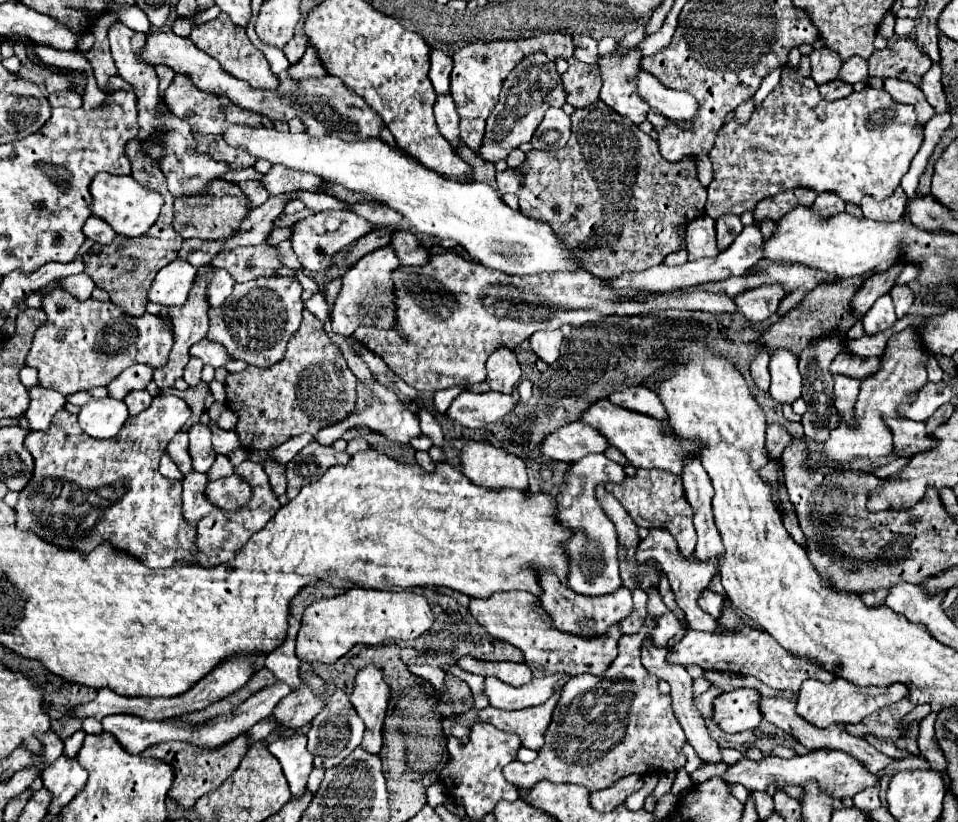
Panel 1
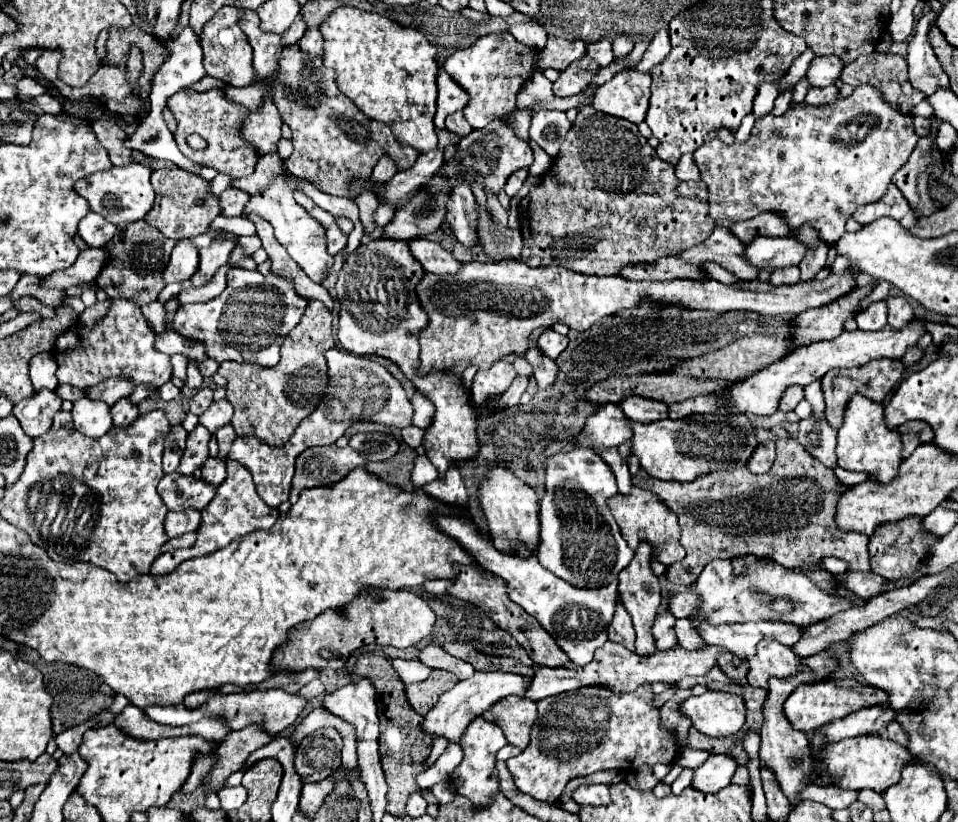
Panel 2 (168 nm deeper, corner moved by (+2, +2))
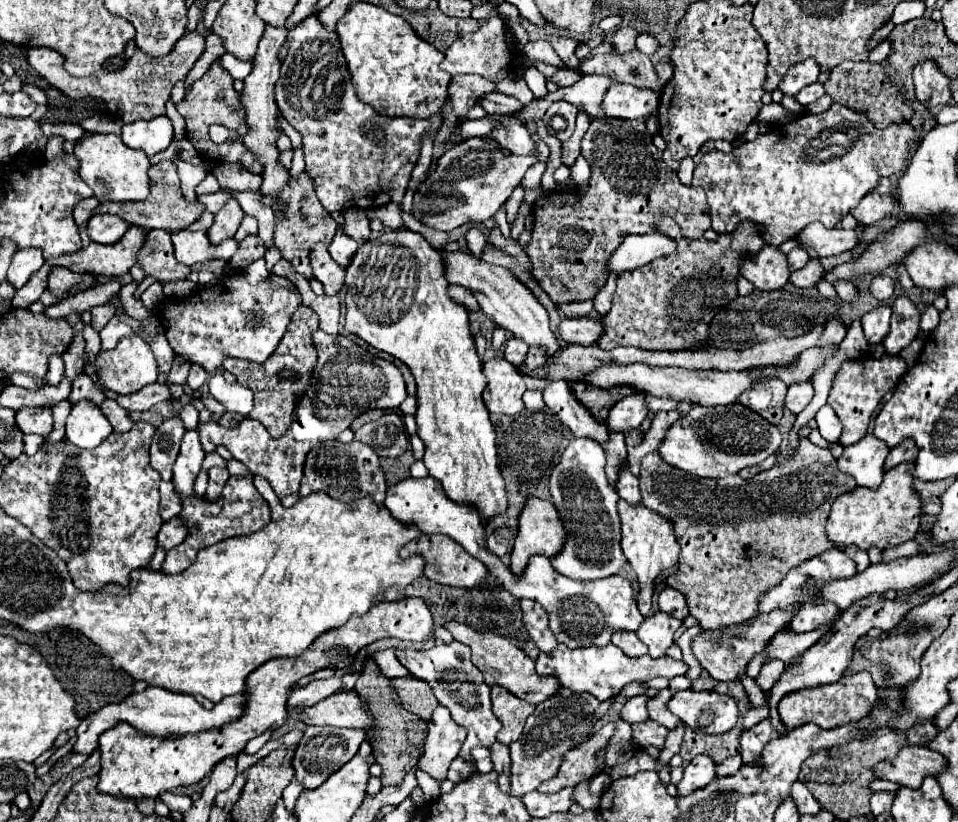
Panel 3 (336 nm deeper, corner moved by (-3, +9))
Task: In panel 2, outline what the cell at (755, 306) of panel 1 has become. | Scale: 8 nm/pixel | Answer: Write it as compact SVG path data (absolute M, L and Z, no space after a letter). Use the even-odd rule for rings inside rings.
M785 267L785 269L777 269L775 273L771 273L771 285L793 285L799 281L799 267Z

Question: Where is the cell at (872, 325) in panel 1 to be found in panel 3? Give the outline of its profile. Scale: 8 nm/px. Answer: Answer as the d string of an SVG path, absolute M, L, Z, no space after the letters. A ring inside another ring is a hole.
M878 306L862 316L862 328L870 344L880 344L888 334L890 322L890 306Z

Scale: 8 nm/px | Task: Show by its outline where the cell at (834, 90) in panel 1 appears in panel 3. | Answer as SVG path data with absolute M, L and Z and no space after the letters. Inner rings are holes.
M816 82L816 84L810 84L810 86L802 88L802 90L796 94L796 100L798 100L800 104L808 106L808 104L816 102L816 100L822 98L822 96L824 96L824 86L822 86L820 82Z

